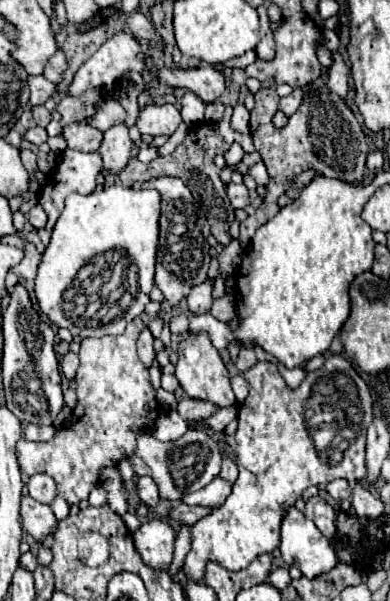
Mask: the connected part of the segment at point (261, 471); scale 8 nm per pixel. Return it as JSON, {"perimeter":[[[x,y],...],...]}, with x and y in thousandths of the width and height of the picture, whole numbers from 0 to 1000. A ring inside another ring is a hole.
{"perimeter":[[[844,591],[818,617],[787,621],[767,647],[741,647],[695,601],[664,601],[638,617],[623,621],[638,637],[638,657],[608,687],[608,717],[597,724],[572,720],[572,734],[603,754],[603,770],[613,794],[597,804],[592,824],[577,840],[546,847],[531,860],[510,864],[490,877],[495,907],[474,927],[469,953],[495,970],[521,970],[526,940],[551,933],[582,950],[618,950],[674,920],[710,913],[710,887],[721,870],[721,854],[731,840],[756,840],[777,814],[792,807],[844,804],[864,794],[890,800],[926,800],[941,790],[936,777],[936,720],[951,700],[951,657],[941,637],[926,631],[915,614],[879,591]]]}

